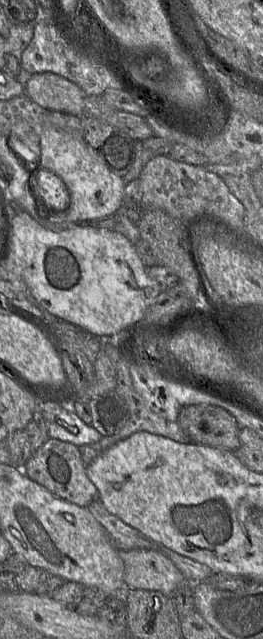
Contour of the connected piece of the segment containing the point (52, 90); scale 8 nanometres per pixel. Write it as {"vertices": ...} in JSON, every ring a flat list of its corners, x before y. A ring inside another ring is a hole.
{"vertices":[[51,72,31,74,25,94,43,108,84,115,86,94,72,81]]}

